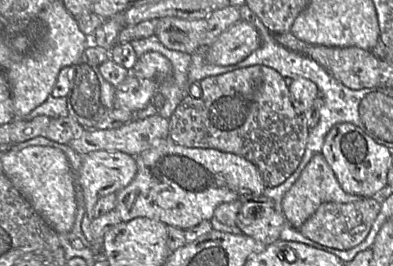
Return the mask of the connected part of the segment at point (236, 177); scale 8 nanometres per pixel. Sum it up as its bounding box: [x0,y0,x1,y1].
[116,138,266,230]

